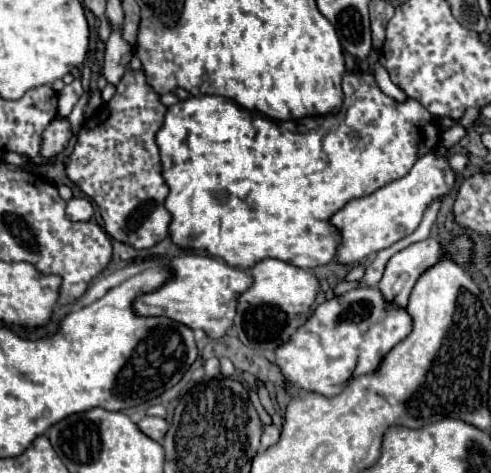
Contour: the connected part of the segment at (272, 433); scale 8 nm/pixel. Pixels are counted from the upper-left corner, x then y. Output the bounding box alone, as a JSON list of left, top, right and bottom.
[261,423,279,449]

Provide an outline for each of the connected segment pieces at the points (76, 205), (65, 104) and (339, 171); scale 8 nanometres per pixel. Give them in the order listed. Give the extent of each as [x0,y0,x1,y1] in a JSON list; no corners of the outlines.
[[67,197,93,221],[59,79,83,117],[155,73,441,269]]

